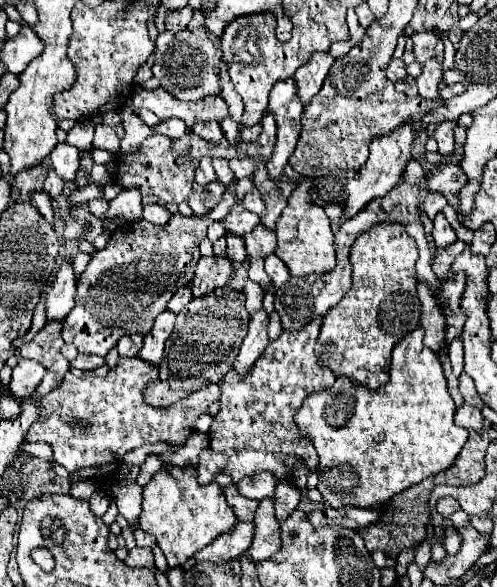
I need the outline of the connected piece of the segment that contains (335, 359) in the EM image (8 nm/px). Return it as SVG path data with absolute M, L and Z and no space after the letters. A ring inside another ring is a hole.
M380 224L368 232L364 232L362 236L358 236L358 240L354 242L352 250L350 250L350 264L352 264L352 288L350 292L336 304L328 310L328 314L324 316L324 322L322 322L322 328L320 328L320 336L318 336L318 342L316 342L316 356L322 360L322 366L324 366L324 358L326 358L326 368L334 372L336 378L340 376L346 376L350 378L356 386L364 386L364 388L370 388L370 390L376 390L380 386L384 386L388 380L390 380L390 354L392 354L392 348L408 334L412 332L416 326L418 326L418 320L420 320L420 302L418 302L418 296L416 296L416 286L418 286L418 280L416 280L416 270L414 270L414 264L418 260L418 248L416 248L416 242L412 236L408 236L404 232L402 226L398 224Z

